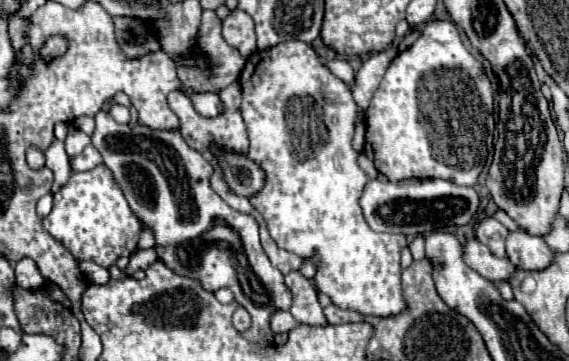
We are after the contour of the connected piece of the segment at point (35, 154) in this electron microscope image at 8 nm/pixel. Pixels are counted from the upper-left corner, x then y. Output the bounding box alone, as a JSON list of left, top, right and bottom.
[26,147,46,169]

